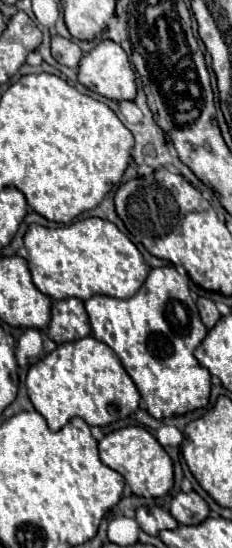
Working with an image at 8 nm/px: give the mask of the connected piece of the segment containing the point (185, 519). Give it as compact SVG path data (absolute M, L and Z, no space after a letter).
M179 492L171 500L171 516L183 526L199 526L209 518L209 506L197 492Z

